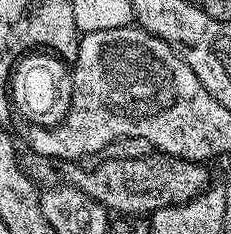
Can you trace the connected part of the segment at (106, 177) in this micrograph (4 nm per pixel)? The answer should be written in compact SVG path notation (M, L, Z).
M38 152L28 153L29 161L24 161L26 176L42 189L57 188L60 184L70 184L78 192L88 196L90 201L101 204L110 213L121 218L148 217L160 208L186 204L201 195L210 187L209 172L204 163L196 160L184 160L166 152L154 152L143 158L126 160L102 159L94 168L81 168L80 163L72 160L60 160L50 156L40 156Z

